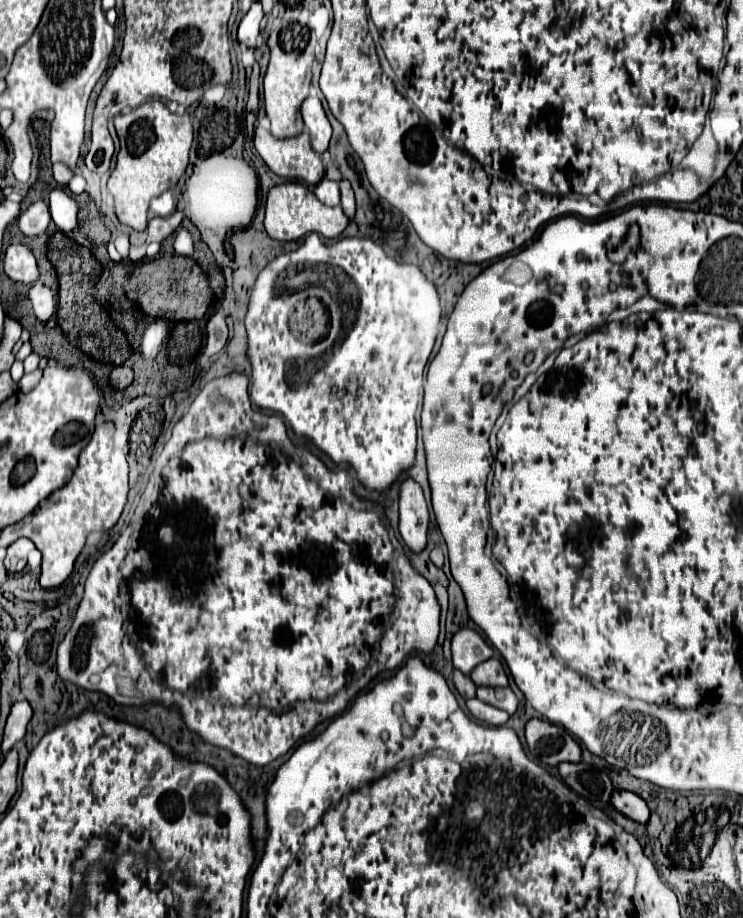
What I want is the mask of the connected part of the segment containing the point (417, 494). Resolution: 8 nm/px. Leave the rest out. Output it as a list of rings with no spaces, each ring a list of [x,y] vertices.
[[[408,478],[400,486],[400,534],[414,554],[420,554],[426,548],[428,526],[430,516],[422,488]]]

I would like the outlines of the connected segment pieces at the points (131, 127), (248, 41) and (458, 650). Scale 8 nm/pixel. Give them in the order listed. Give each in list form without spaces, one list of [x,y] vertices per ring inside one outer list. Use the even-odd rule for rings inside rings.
[[[152,100],[140,108],[116,116],[114,128],[120,138],[120,152],[116,166],[108,178],[108,192],[114,196],[118,220],[142,232],[148,226],[150,200],[172,188],[188,166],[188,152],[192,146],[192,120],[188,114],[174,114],[162,102]]]
[[[254,2],[250,6],[250,10],[246,12],[246,16],[242,18],[242,22],[238,24],[238,42],[240,44],[246,44],[248,48],[256,48],[256,38],[260,34],[262,18],[264,18],[262,4]]]
[[[462,628],[452,638],[452,660],[454,668],[470,674],[480,662],[492,658],[492,648],[484,642],[484,638],[470,628]]]

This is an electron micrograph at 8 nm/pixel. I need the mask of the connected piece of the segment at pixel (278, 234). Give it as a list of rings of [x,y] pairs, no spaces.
[[[286,182],[286,184],[276,184],[268,190],[264,226],[266,226],[268,236],[278,242],[298,240],[310,232],[316,232],[324,238],[336,238],[348,226],[348,218],[344,216],[340,206],[330,208],[330,206],[320,204],[320,200],[316,200],[314,192],[308,186],[296,184],[296,182]]]

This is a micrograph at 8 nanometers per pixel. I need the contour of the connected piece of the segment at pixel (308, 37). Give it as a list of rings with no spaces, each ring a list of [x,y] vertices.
[[[302,6],[282,8],[270,30],[270,38],[268,38],[270,64],[264,74],[264,108],[272,124],[270,130],[276,138],[296,136],[304,128],[300,106],[302,106],[302,100],[306,100],[308,96],[308,86],[312,78],[310,66],[314,62],[312,30],[308,26],[308,16],[310,16],[310,10]]]

